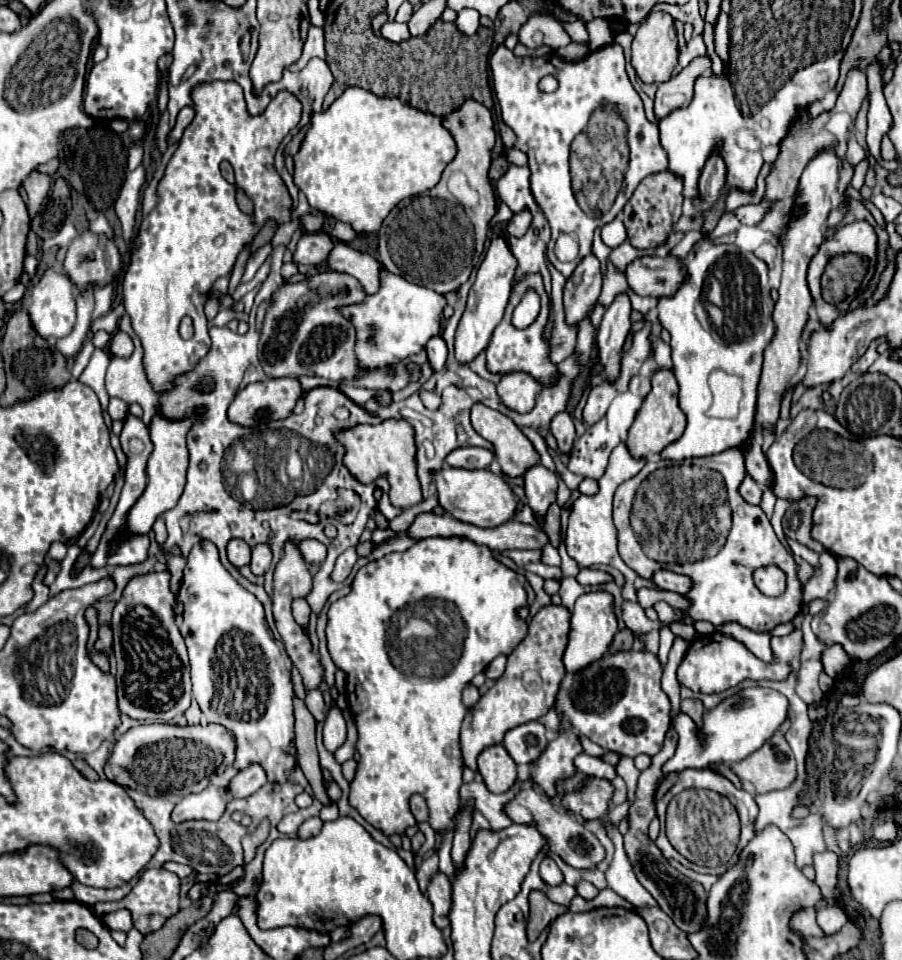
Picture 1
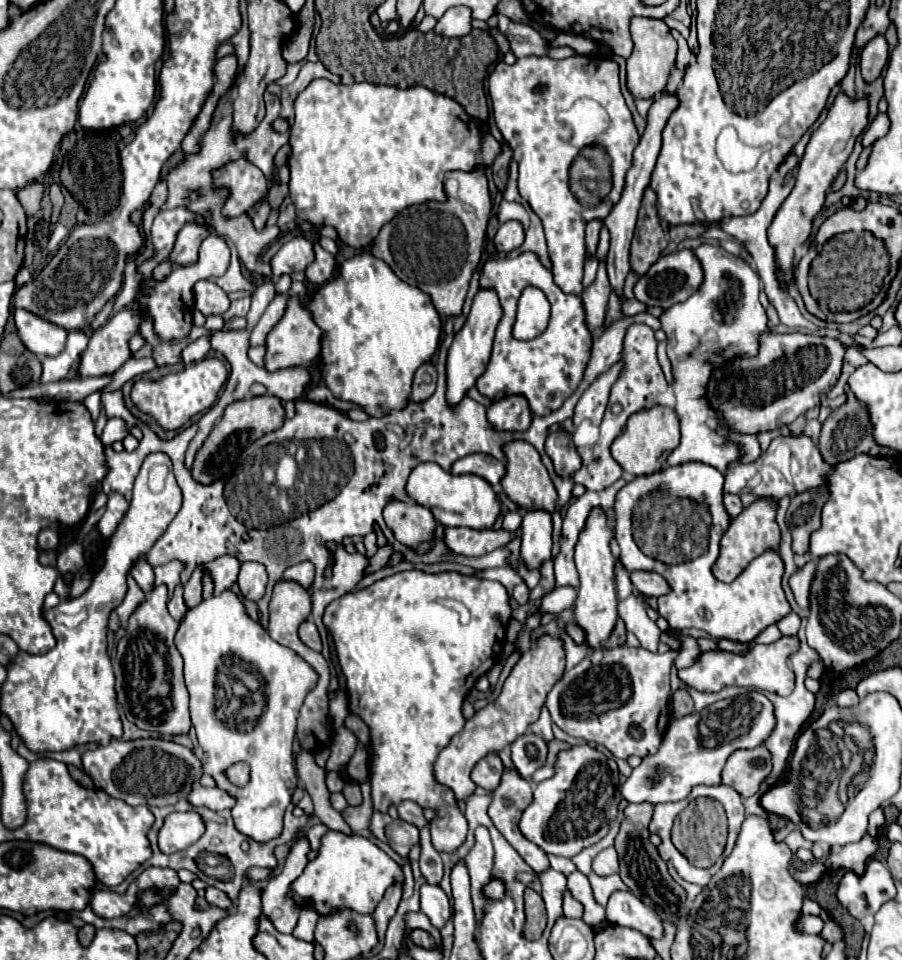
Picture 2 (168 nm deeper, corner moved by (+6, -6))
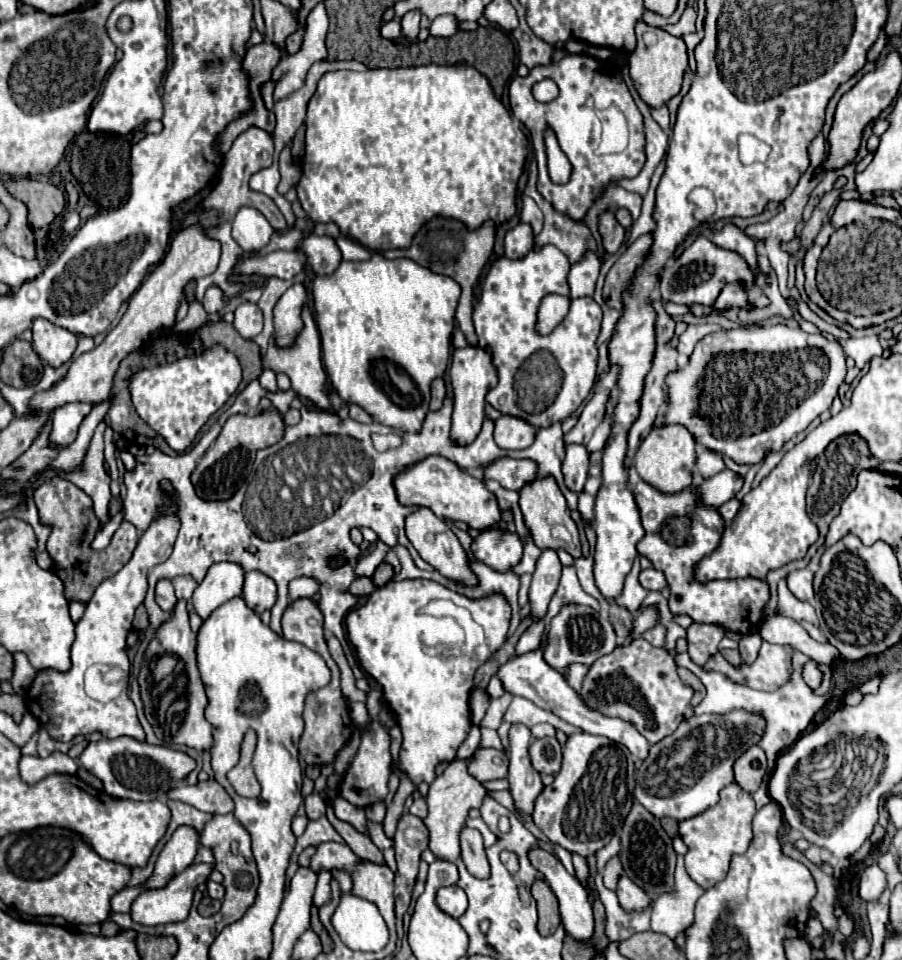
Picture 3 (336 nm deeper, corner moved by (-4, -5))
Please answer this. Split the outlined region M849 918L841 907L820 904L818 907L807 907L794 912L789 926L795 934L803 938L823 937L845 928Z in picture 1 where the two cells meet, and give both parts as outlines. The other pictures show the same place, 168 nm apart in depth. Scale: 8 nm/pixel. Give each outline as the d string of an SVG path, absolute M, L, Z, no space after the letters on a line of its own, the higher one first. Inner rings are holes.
M823 904L817 907L817 923L826 935L836 934L843 927L845 928L849 918L841 907L829 907Z
M807 907L794 912L789 926L795 934L803 938L808 936L823 937L826 935L817 923L817 907Z

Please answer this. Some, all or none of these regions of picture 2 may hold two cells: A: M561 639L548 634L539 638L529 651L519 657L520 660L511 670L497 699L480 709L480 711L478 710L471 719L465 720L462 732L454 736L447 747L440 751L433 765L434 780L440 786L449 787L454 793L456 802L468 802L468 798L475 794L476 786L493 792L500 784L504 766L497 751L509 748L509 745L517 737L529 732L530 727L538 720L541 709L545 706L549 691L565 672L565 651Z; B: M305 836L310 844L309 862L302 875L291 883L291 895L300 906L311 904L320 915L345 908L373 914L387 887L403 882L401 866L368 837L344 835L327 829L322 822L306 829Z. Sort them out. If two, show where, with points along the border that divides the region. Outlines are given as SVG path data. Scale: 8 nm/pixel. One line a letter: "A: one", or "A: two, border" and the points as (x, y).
A: two, border (496, 753), (489, 752), (471, 769), (470, 778), (477, 785)
B: two, border (328, 829), (321, 837), (317, 854), (309, 860)

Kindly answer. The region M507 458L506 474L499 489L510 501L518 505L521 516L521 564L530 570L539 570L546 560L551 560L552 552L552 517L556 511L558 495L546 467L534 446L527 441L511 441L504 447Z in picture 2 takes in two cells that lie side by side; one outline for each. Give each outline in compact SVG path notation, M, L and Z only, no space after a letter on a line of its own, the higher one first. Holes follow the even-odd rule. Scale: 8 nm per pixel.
M511 441L504 447L507 458L506 474L501 480L499 489L508 496L510 501L518 505L520 513L531 511L547 511L552 514L556 511L558 495L546 467L543 467L541 457L534 446L527 441Z
M547 511L520 513L521 564L530 570L539 570L546 560L551 560L552 517Z

